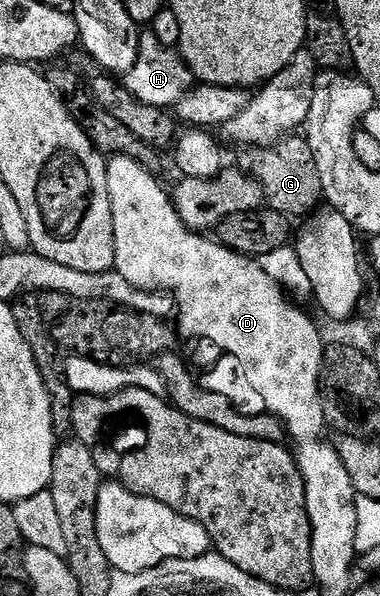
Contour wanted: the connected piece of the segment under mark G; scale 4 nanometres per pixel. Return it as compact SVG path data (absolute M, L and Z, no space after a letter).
M300 135L287 136L268 147L245 148L239 155L239 170L254 177L262 189L267 206L289 219L309 216L323 200L323 186L314 154L306 139Z

